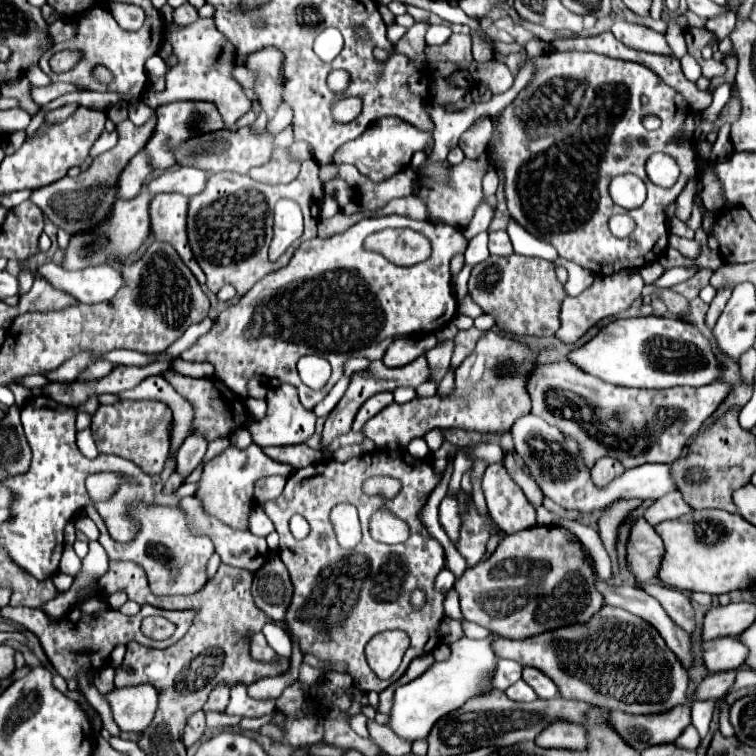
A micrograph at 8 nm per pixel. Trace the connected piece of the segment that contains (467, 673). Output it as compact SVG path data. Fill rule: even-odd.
M493 636L485 640L471 640L471 638L461 638L453 644L449 644L451 658L445 662L435 662L425 674L415 678L413 682L399 686L395 690L391 714L387 720L387 726L401 738L401 740L421 740L427 738L431 726L445 714L461 708L465 700L473 698L479 690L479 686L485 682L487 674L495 668L497 656L491 650L491 640Z

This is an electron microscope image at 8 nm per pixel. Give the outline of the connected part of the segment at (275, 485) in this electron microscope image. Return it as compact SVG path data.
M267 476L267 478L257 480L255 500L259 504L265 504L267 500L275 500L277 496L281 496L281 492L285 488L285 482L287 482L287 478L283 478L283 476Z

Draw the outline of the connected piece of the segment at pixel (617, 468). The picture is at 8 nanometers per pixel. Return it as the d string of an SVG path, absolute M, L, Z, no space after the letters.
M609 456L599 458L597 464L591 468L593 482L599 484L599 488L603 488L605 484L609 484L613 478L621 476L621 472L625 472L625 468L623 468L617 460L613 460L613 458L609 458Z

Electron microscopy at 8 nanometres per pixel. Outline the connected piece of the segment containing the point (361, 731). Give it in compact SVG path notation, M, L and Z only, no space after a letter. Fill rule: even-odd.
M359 714L359 716L349 716L347 722L349 722L349 726L351 726L359 736L369 738L369 732L367 732L367 726L365 726L365 716L363 716L363 714Z

